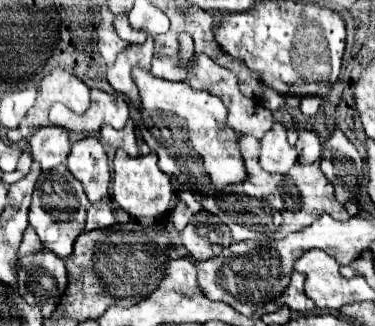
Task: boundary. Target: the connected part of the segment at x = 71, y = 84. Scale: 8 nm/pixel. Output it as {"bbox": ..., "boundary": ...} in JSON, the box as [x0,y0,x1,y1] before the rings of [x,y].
{"bbox":[30,70,90,126],"boundary":[[[54,70],[54,72],[50,72],[50,74],[46,74],[44,78],[42,78],[42,82],[40,82],[40,90],[38,90],[38,102],[36,102],[36,108],[34,108],[34,120],[30,122],[30,126],[32,124],[36,124],[36,122],[46,122],[46,112],[48,112],[48,108],[54,104],[54,102],[58,102],[58,100],[66,100],[66,102],[62,102],[62,104],[68,104],[68,108],[72,110],[72,112],[76,112],[76,114],[84,114],[86,110],[88,110],[88,104],[90,104],[90,94],[88,94],[88,86],[80,80],[80,78],[76,78],[74,74],[70,74],[70,72],[66,72],[66,70]]]}

